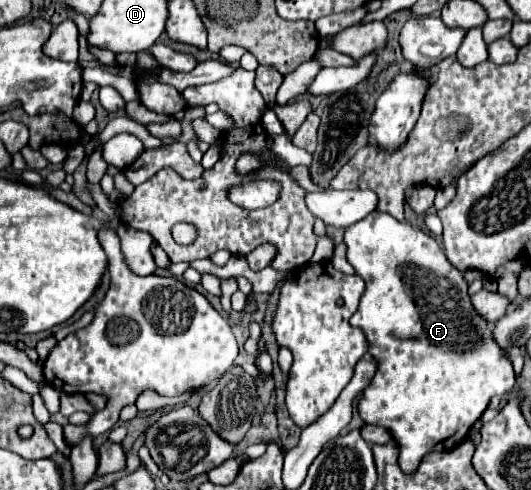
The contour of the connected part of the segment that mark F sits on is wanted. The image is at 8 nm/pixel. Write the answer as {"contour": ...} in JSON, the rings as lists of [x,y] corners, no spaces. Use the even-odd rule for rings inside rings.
{"contour":[[[374,210],[370,216],[366,216],[364,220],[352,224],[346,228],[344,232],[344,242],[348,246],[348,262],[354,266],[356,274],[366,282],[366,290],[360,298],[360,306],[358,310],[354,312],[354,316],[350,318],[350,324],[356,324],[358,328],[364,330],[368,342],[370,342],[370,354],[378,360],[378,372],[376,376],[372,378],[370,386],[364,390],[360,402],[358,402],[358,412],[362,416],[362,420],[366,424],[376,424],[376,426],[384,426],[390,430],[390,434],[394,436],[394,440],[398,442],[400,446],[400,468],[404,472],[414,472],[422,460],[424,454],[432,452],[436,446],[438,448],[444,448],[448,444],[448,438],[454,438],[456,436],[456,444],[462,442],[468,434],[468,430],[472,428],[472,424],[484,414],[484,410],[488,408],[488,402],[492,396],[504,396],[512,386],[514,386],[514,370],[512,370],[512,364],[508,358],[504,358],[504,352],[498,348],[498,344],[494,344],[494,338],[492,338],[492,332],[490,332],[490,324],[486,320],[482,320],[482,316],[478,316],[474,312],[474,308],[470,310],[470,296],[468,296],[468,284],[462,276],[462,272],[458,272],[456,268],[452,268],[452,264],[448,262],[446,254],[442,252],[442,248],[436,244],[436,240],[422,232],[418,226],[412,226],[410,222],[406,220],[394,220],[390,214],[384,214],[384,212],[378,212]]]}

